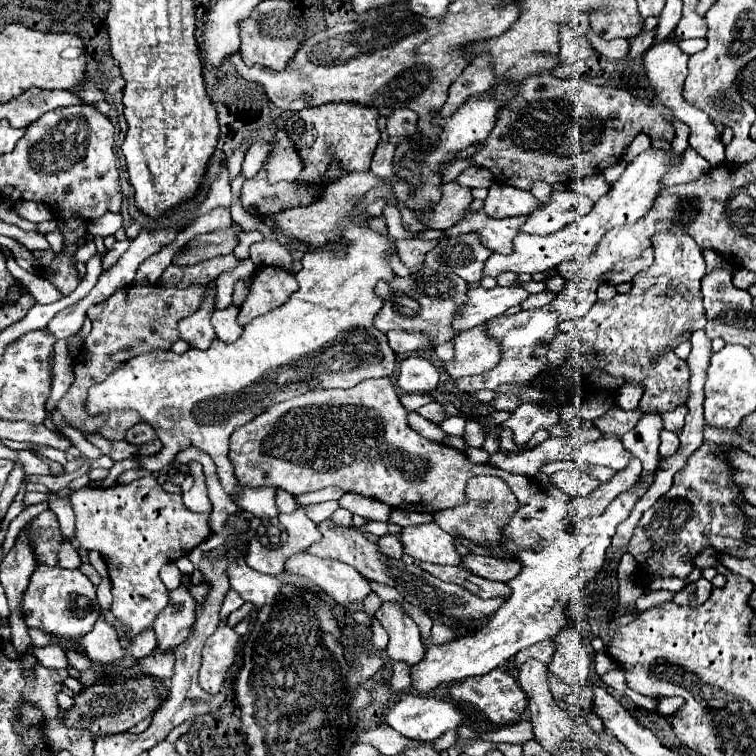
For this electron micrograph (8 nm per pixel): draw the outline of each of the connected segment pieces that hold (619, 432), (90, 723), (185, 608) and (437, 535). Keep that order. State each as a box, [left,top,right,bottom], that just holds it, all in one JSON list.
[[593,408,641,436],[61,678,161,736],[153,586,195,652],[401,522,461,566]]

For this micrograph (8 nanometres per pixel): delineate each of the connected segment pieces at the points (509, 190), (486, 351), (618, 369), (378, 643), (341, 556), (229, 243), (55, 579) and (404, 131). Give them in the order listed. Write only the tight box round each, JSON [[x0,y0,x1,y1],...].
[[483,184,539,218],[443,326,501,378],[489,228,707,412],[371,618,387,650],[311,520,505,618],[173,226,239,264],[21,564,99,638],[387,108,417,136]]

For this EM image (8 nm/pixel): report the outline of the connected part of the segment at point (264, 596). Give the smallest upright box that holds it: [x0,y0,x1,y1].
[229,558,283,608]

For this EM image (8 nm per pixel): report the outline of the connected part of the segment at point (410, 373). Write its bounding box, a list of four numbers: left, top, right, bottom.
[397,356,439,394]

